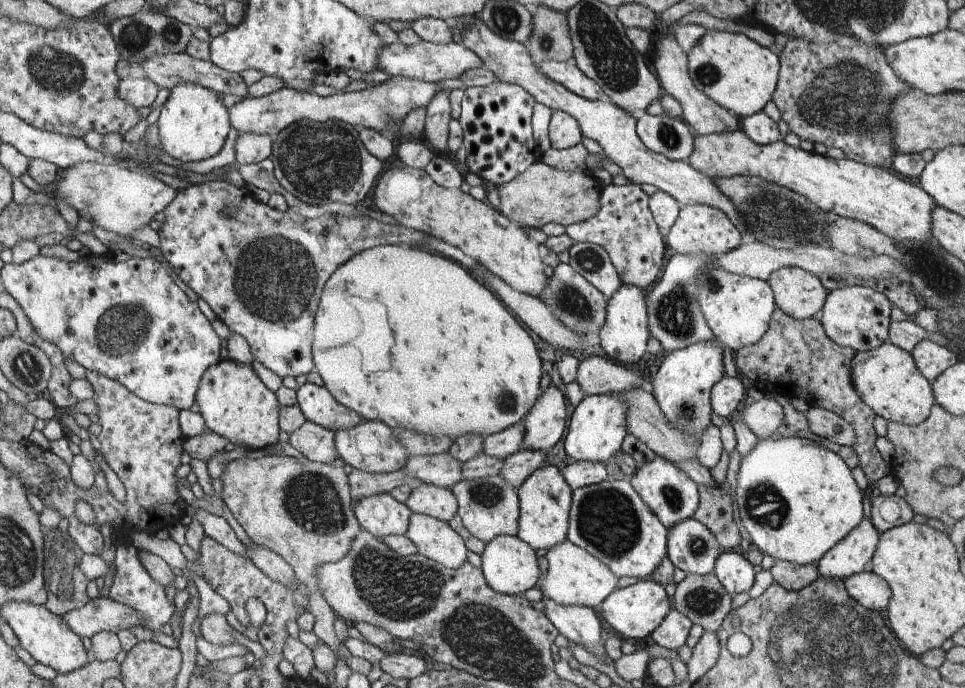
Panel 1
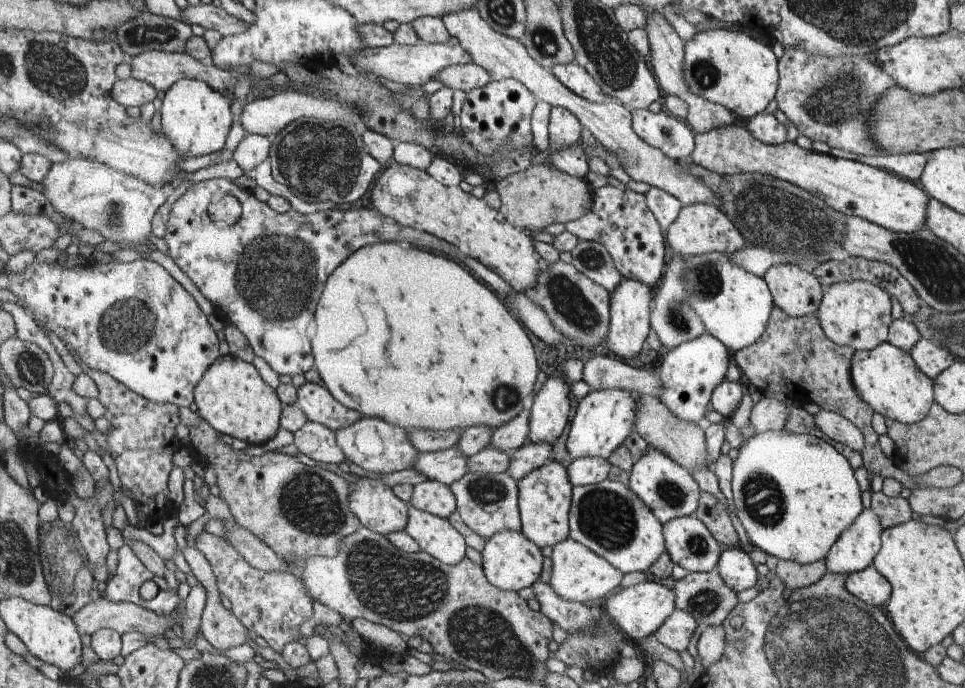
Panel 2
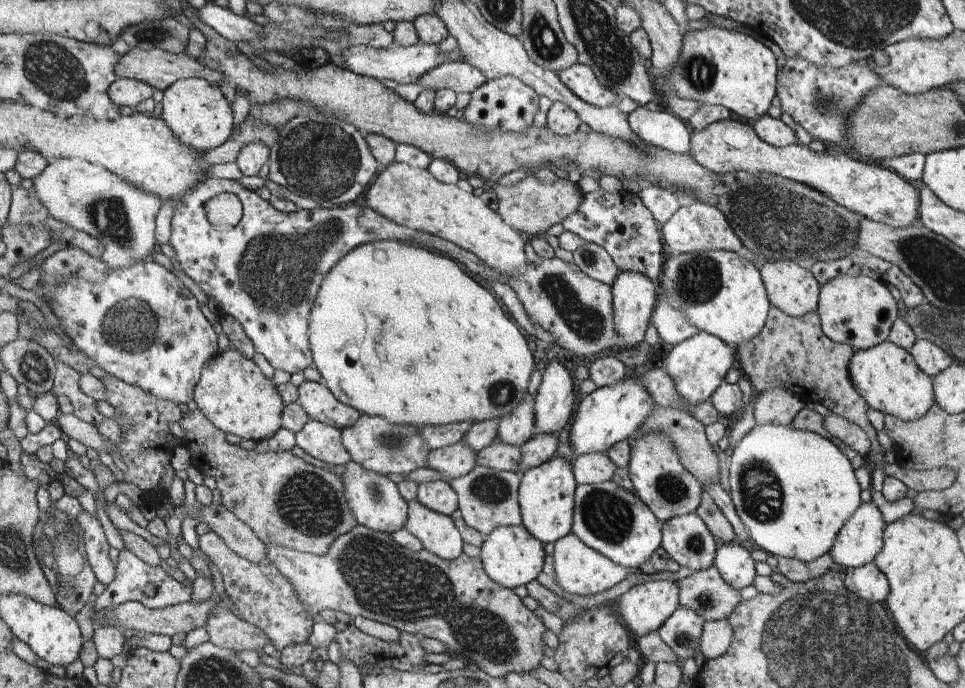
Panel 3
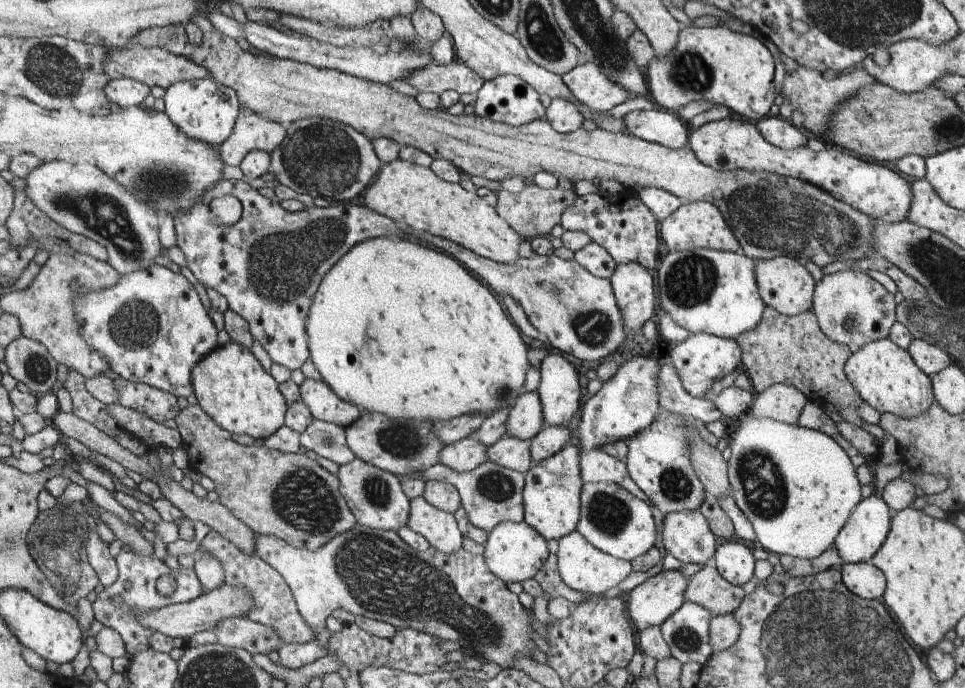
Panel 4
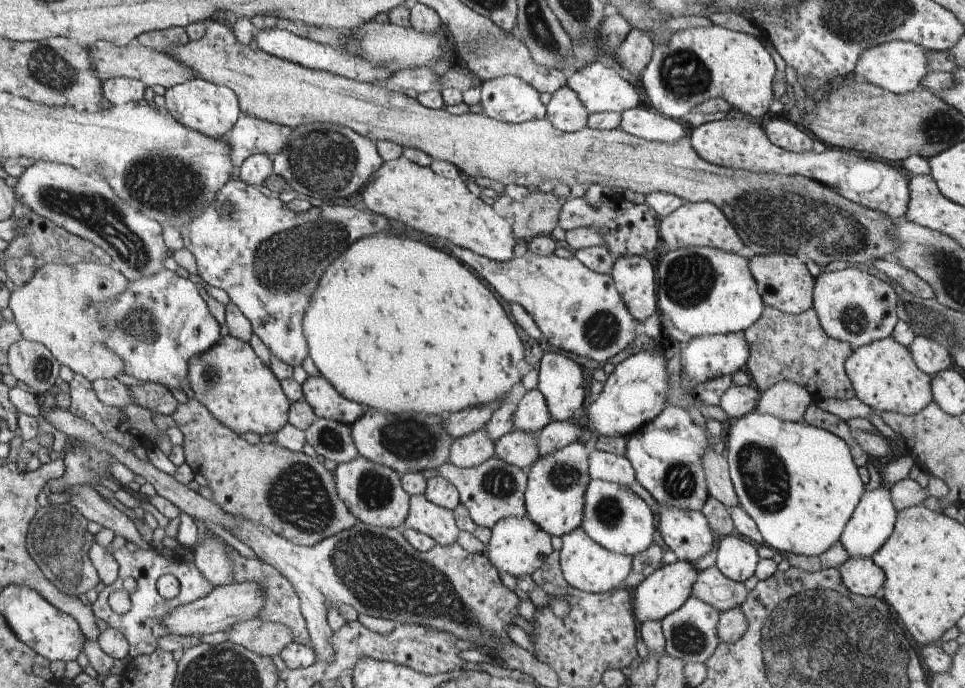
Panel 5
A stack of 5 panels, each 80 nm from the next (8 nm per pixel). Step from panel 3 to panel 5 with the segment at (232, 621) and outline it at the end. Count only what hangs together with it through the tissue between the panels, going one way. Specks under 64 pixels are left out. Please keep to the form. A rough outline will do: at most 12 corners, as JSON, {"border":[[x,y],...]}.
{"border":[[260,618],[236,623],[228,641],[263,657],[293,642],[289,626]]}

